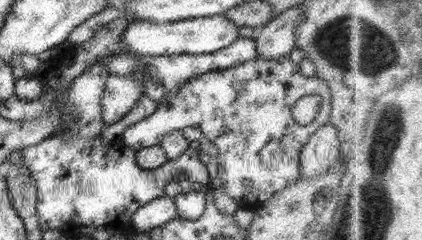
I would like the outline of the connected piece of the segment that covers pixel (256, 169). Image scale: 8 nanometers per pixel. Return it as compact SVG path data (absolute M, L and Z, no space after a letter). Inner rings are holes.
M288 56L280 57L280 59L255 58L230 69L204 73L202 76L190 79L180 86L176 93L172 93L168 100L164 99L158 104L152 115L126 127L120 139L124 145L141 150L159 145L162 138L172 131L183 131L186 127L199 128L208 141L214 143L218 149L218 155L214 160L218 164L218 177L224 180L224 192L240 202L240 205L255 208L264 201L269 201L274 193L297 183L301 177L300 150L312 138L312 134L318 130L318 127L328 122L332 96L326 81L318 77L304 77L300 74L298 65L292 63ZM308 95L318 95L322 98L320 113L311 125L298 125L292 119L291 107Z

